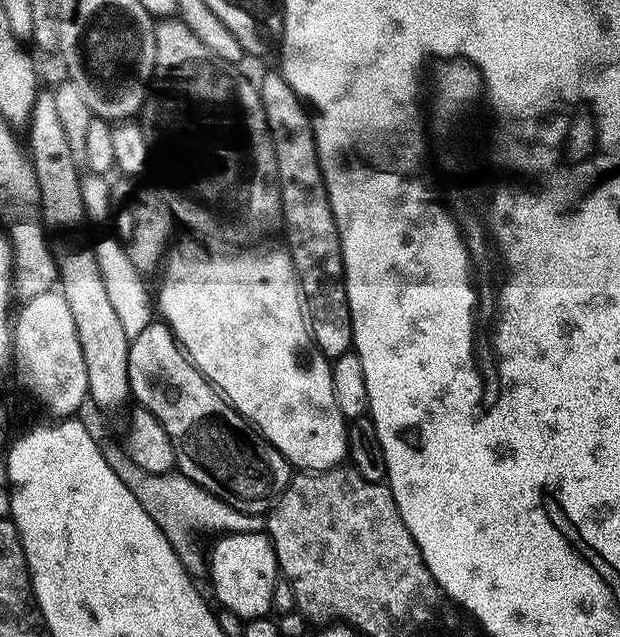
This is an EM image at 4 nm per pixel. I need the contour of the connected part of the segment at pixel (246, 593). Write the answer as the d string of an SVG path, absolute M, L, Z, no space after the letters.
M263 531L224 534L212 548L207 561L207 575L212 580L215 603L221 609L233 611L242 621L262 620L273 615L276 587L282 584L280 563L271 538Z

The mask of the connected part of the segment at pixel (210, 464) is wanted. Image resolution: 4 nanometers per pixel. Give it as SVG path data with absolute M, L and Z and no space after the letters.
M153 322L146 327L146 330L144 330L142 334L131 340L129 346L129 386L131 388L131 399L135 402L137 400L138 403L136 404L139 405L141 409L149 411L150 414L165 427L166 433L170 436L170 441L174 446L176 467L180 475L189 479L190 482L196 483L202 490L208 491L211 495L220 499L222 503L228 504L234 510L240 511L246 516L260 518L272 511L272 507L275 506L276 501L279 500L282 493L288 489L288 483L290 483L293 478L294 469L292 465L288 463L286 457L284 457L245 416L238 414L235 408L220 395L220 391L196 369L194 362L184 352L184 349L180 347L180 344L176 341L175 334L172 333L171 328L169 328L167 324L163 322Z

